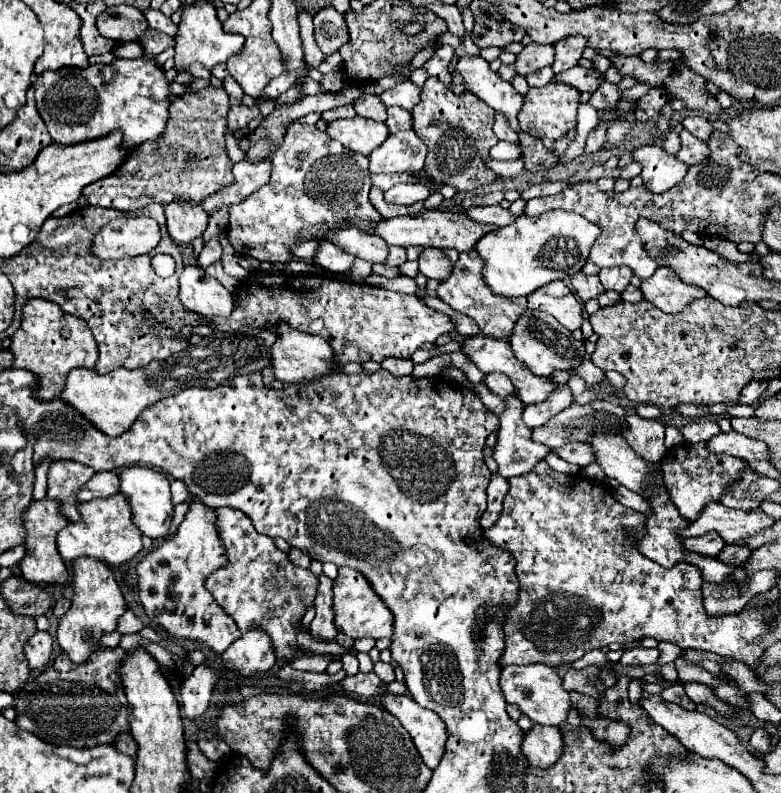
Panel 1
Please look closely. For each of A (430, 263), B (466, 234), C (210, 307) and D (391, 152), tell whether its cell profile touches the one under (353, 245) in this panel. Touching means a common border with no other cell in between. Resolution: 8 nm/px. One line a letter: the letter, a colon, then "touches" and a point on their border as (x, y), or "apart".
A: apart
B: touches (380, 237)
C: apart
D: apart

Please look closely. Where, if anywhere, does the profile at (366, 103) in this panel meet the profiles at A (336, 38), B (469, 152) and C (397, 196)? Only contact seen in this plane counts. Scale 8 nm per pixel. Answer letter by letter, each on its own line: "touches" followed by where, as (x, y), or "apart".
A: apart
B: apart
C: apart

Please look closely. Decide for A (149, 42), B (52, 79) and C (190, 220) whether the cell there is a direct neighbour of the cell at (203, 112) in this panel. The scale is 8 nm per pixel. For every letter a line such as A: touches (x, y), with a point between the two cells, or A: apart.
A: apart
B: touches (159, 137)
C: touches (182, 202)

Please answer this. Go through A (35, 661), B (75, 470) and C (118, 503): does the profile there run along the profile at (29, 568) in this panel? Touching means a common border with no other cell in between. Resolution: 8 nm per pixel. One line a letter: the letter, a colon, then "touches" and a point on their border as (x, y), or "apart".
A: apart
B: touches (61, 507)
C: touches (57, 543)

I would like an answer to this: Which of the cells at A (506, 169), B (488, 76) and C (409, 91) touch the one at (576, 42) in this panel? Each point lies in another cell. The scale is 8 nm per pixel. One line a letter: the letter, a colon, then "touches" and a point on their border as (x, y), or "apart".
A: apart
B: apart
C: apart

